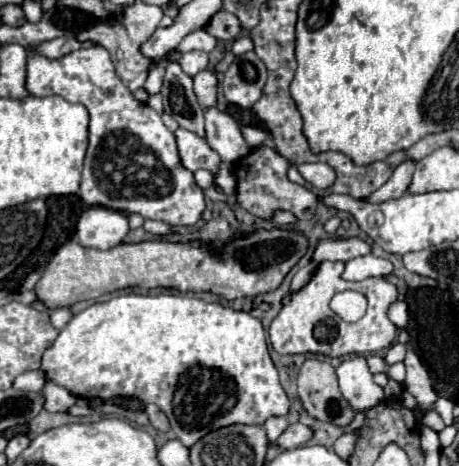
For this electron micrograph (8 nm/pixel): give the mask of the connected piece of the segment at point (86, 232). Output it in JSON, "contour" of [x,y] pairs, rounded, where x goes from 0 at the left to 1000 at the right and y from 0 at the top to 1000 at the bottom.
{"contour":[[[220,442],[190,446],[168,476],[163,515],[181,528],[211,532],[211,536],[237,536],[268,519],[268,511],[281,498],[277,459],[233,451]]]}

